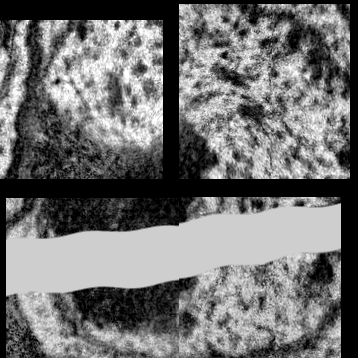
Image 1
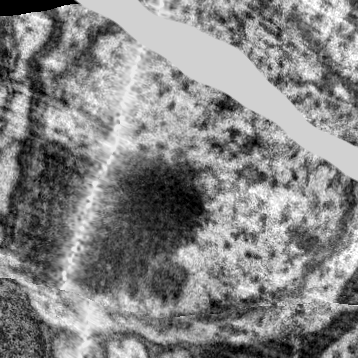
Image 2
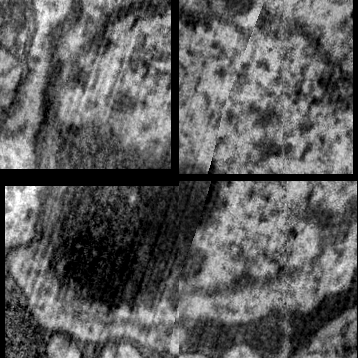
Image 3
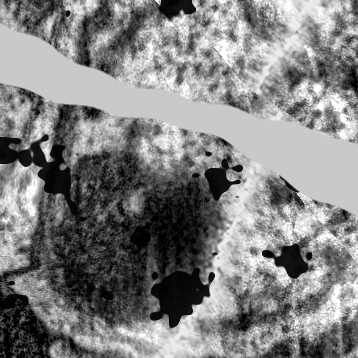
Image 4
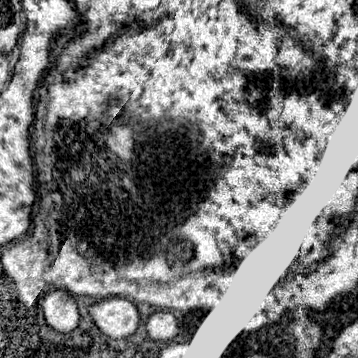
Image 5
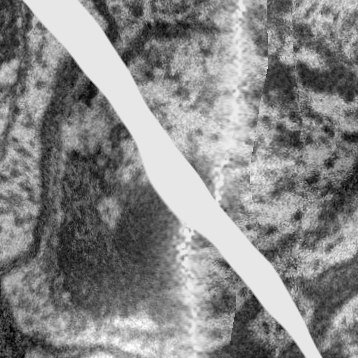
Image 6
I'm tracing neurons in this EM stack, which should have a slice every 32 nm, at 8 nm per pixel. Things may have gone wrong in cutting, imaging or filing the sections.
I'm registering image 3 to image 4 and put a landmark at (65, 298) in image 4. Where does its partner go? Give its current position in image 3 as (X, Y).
(65, 285)

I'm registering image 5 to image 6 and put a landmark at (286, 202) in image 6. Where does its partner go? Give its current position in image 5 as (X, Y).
(261, 210)

